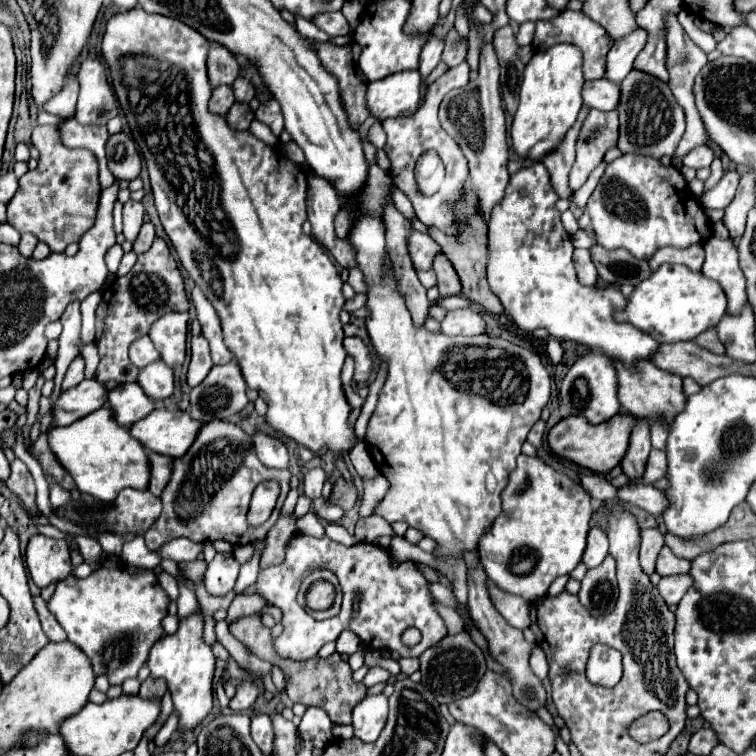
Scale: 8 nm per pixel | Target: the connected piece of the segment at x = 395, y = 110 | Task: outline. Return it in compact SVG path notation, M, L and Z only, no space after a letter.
M396 72L378 82L368 84L368 108L378 120L394 116L410 116L418 110L420 72Z

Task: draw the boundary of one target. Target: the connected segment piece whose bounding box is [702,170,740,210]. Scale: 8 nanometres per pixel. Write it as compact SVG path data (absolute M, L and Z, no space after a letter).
M736 170L726 172L726 174L722 176L722 180L720 180L710 192L706 192L706 194L702 196L702 204L704 204L706 208L720 208L720 210L724 210L724 208L730 204L730 200L734 198L734 194L736 194L738 178L740 178L740 176L738 176Z

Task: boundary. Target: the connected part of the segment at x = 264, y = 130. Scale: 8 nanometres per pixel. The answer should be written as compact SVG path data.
M254 120L254 122L252 122L252 126L250 126L250 132L252 132L256 138L264 140L266 144L270 144L270 146L276 146L276 144L278 144L278 138L272 134L272 130L270 130L266 124L258 122L258 120Z

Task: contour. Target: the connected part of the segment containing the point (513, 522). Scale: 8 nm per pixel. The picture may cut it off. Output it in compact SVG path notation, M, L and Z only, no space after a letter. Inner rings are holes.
M520 454L518 466L502 490L502 514L478 546L488 580L528 602L542 598L558 576L570 574L578 566L592 514L592 498L578 482L538 458Z

